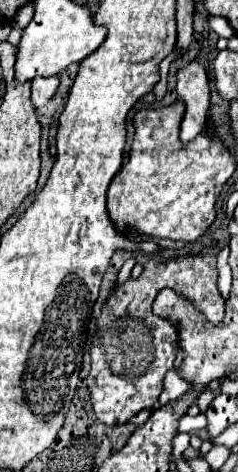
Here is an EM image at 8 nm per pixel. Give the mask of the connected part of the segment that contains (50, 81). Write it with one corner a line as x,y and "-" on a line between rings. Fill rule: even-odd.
35,77
31,87
31,101
35,107
45,105
57,91
59,79
57,77

